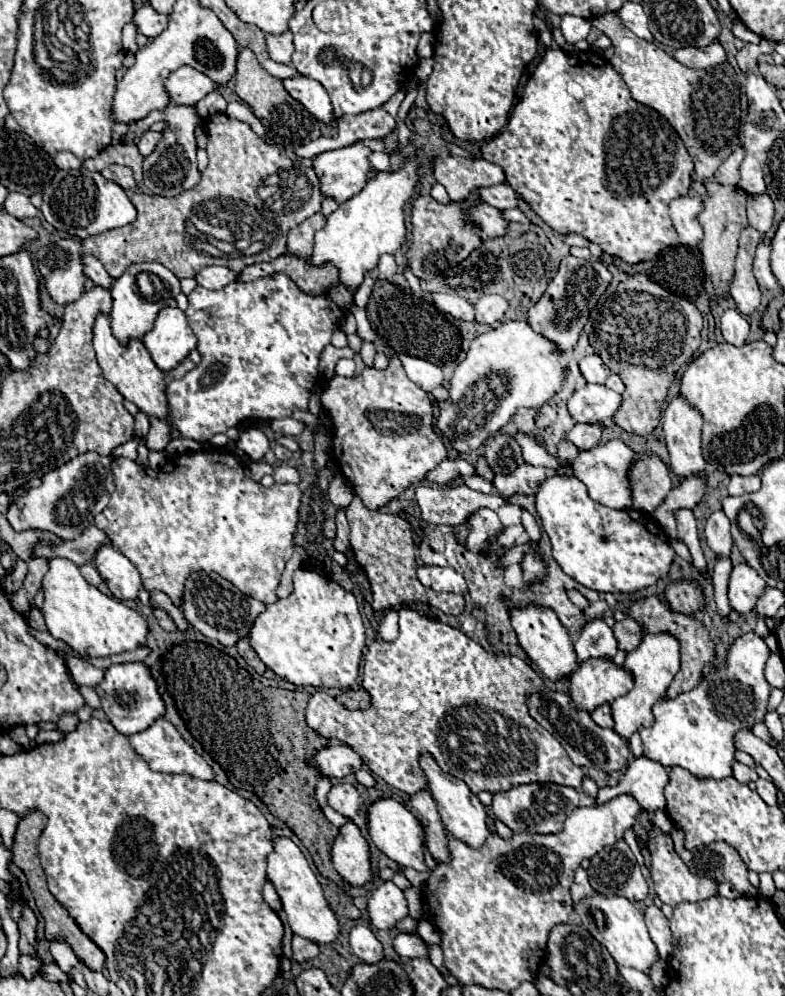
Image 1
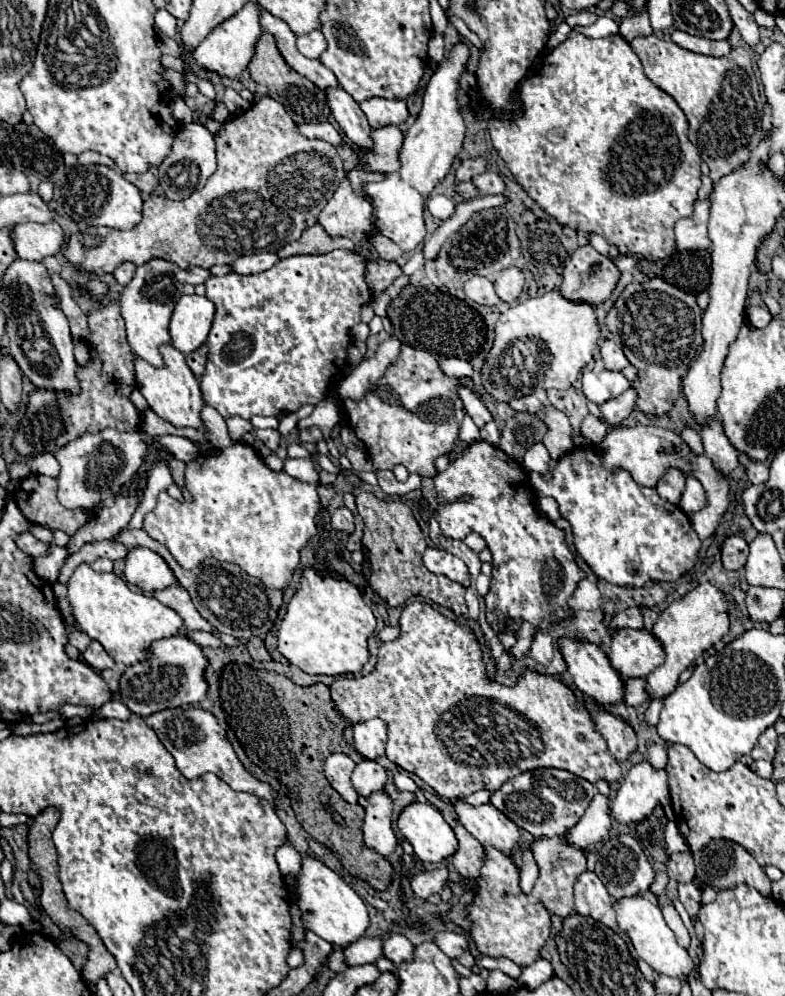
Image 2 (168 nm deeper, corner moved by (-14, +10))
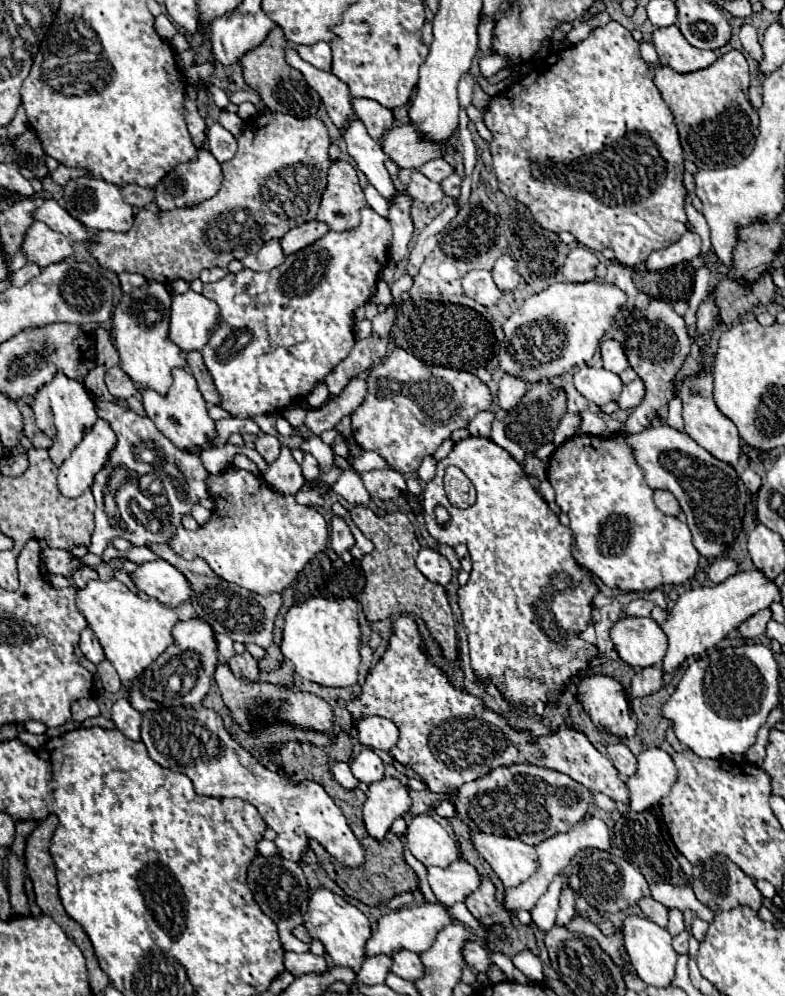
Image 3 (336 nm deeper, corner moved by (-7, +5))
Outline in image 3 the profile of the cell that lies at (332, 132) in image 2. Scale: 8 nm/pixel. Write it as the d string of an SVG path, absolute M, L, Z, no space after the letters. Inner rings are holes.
M368 184L368 186L364 188L364 194L366 194L368 204L370 204L370 206L380 214L380 216L388 218L388 202L378 194L378 190L376 190L372 184Z

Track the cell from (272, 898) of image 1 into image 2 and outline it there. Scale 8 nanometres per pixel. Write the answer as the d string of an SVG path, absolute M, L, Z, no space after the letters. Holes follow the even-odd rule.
M283 845L277 849L277 863L285 879L293 879L295 873L299 873L299 853L291 845Z

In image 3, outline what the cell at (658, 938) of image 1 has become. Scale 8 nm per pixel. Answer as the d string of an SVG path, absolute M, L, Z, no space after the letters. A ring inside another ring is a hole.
M672 908L672 910L668 912L668 916L670 916L670 920L668 920L668 932L670 932L672 936L680 934L680 932L686 928L682 912L680 912L680 910L676 910L676 908Z

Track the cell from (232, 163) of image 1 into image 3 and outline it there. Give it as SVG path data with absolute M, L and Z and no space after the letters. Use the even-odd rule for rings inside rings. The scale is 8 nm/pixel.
M266 110L264 114L260 114L252 124L248 124L248 128L244 130L244 134L238 138L238 152L236 156L230 160L230 162L224 162L222 164L222 170L224 170L224 182L222 182L222 188L218 190L216 196L212 196L208 202L202 202L200 206L196 208L180 208L180 210L172 210L172 212L150 212L146 208L138 210L136 216L134 216L134 224L128 232L100 232L100 242L96 242L96 246L88 246L94 254L94 258L98 260L98 264L106 270L112 270L112 272L138 272L146 278L152 278L160 284L166 284L166 282L172 282L172 280L178 280L178 278L184 278L188 282L192 282L194 278L200 276L202 270L206 268L212 268L212 266L228 266L230 260L238 258L242 260L246 254L252 254L256 250L260 250L260 246L268 240L268 238L282 238L292 226L300 226L304 222L310 222L316 218L316 212L318 212L318 206L320 206L320 194L324 192L324 186L326 186L326 172L328 172L328 166L330 166L330 158L328 158L328 146L330 146L330 138L328 138L328 128L324 126L324 122L316 116L308 116L308 118L296 118L292 114L278 114L278 112L270 112Z

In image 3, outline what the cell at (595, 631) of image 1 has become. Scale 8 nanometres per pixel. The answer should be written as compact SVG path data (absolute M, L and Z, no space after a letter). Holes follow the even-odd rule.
M632 600L626 606L624 614L628 614L628 616L650 616L652 608L654 608L654 602L650 602L650 600Z

